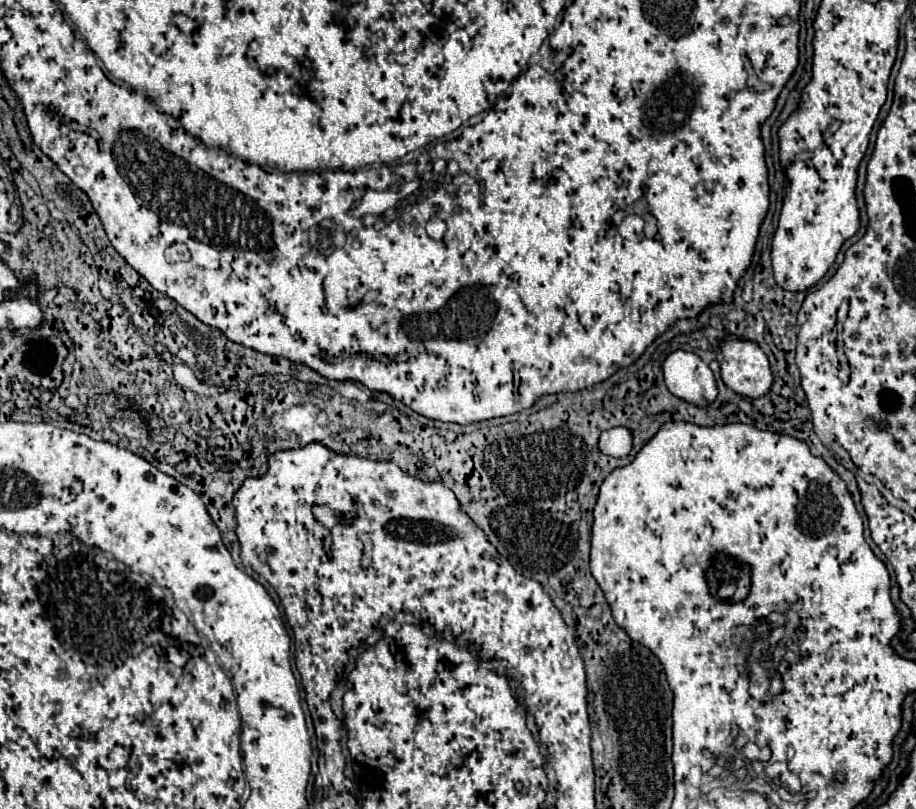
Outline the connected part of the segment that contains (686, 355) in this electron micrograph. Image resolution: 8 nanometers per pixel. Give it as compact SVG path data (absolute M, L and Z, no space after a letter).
M672 351L666 357L662 371L666 387L688 403L706 407L718 395L712 369L690 351Z

